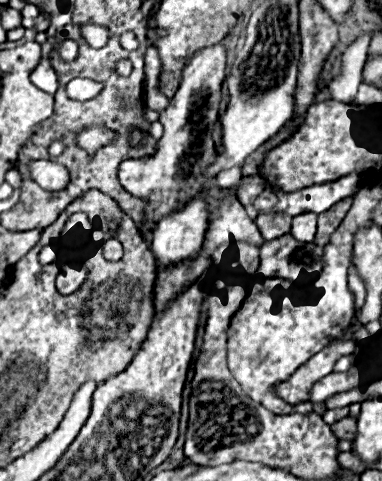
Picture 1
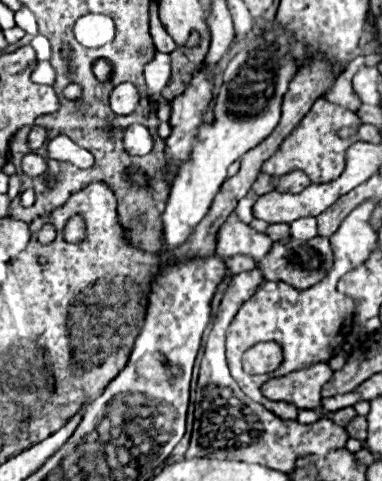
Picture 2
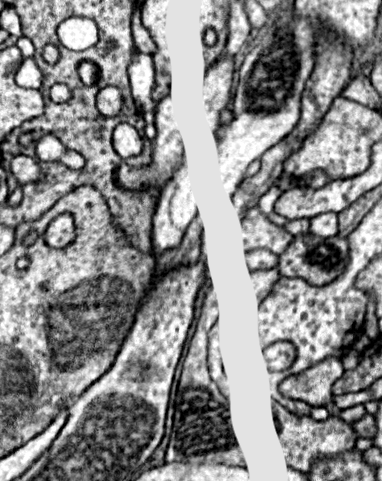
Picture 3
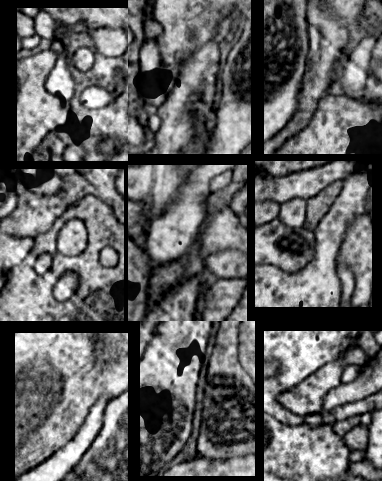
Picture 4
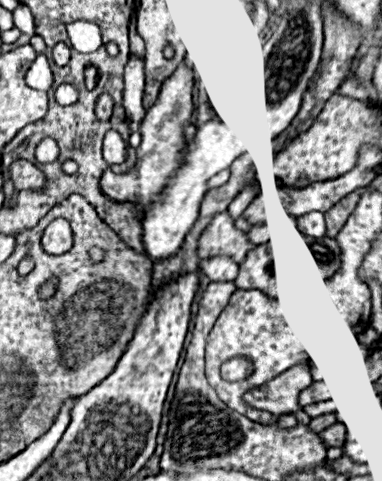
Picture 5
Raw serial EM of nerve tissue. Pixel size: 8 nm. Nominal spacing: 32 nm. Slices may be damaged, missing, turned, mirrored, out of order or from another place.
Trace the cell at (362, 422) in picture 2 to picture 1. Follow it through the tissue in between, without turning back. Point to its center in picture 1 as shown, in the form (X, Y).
(345, 430)

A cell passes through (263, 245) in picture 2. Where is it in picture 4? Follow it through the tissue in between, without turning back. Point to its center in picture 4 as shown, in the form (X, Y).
(223, 231)

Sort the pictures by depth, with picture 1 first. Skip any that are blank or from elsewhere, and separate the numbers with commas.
1, 4, 5, 3, 2

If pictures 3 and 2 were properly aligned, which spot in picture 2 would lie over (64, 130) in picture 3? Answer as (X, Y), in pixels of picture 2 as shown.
(75, 128)

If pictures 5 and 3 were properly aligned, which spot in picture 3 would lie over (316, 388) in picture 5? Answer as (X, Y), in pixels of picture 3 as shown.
(347, 378)

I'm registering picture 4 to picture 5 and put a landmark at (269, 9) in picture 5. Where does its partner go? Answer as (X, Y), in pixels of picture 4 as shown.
(233, 16)

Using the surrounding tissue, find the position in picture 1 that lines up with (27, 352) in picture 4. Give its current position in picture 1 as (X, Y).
(13, 340)

